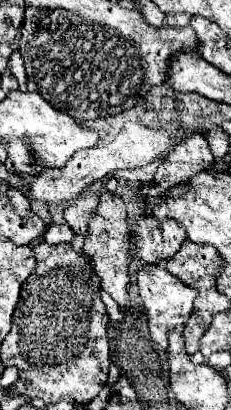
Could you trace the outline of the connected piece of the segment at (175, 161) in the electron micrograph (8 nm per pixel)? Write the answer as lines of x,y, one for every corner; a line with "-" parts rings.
192,133
180,141
160,163
154,173
154,187
144,188
142,193
147,198
164,193
168,187
174,187
200,171
210,171
214,167
214,155
210,151
208,139
204,133

